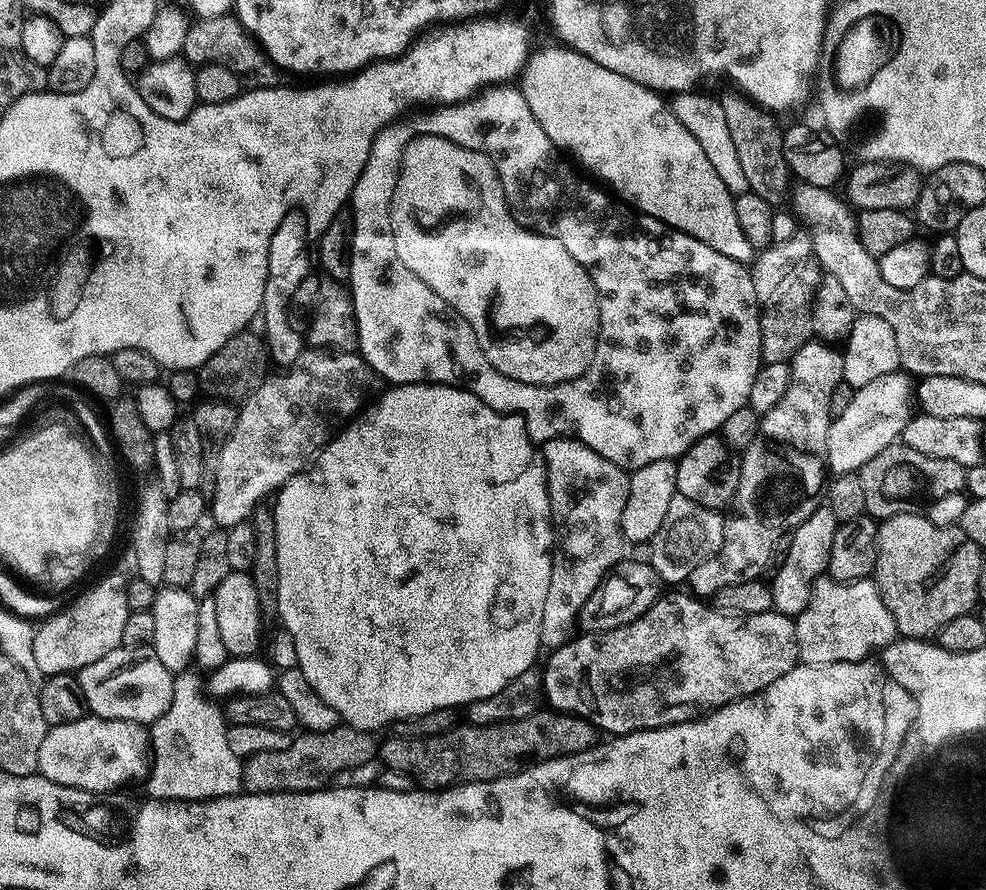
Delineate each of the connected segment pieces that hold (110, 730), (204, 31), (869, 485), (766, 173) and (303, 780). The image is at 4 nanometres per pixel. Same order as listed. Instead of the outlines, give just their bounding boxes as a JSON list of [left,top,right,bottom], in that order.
[[38,714,150,793],[183,15,282,88],[858,442,965,520],[720,94,790,206],[243,726,378,792]]

